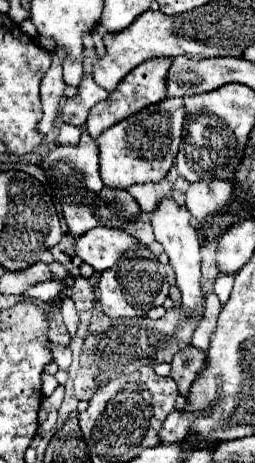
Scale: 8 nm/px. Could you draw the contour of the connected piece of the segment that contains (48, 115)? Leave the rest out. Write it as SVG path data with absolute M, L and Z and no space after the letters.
M51 52L51 68L45 72L41 80L41 102L43 102L43 118L39 122L39 132L47 134L53 128L53 122L57 118L57 106L63 98L63 88L67 84L63 82L63 68L59 56Z

